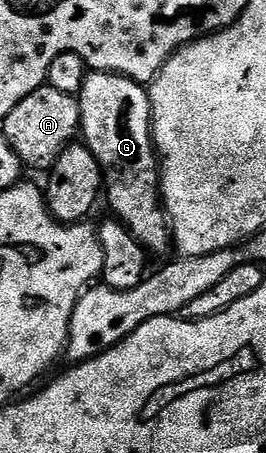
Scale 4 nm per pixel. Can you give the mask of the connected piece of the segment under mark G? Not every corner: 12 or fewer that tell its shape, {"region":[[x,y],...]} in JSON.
{"region":[[90,71],[84,145],[104,203],[147,252],[172,247],[150,93]]}

